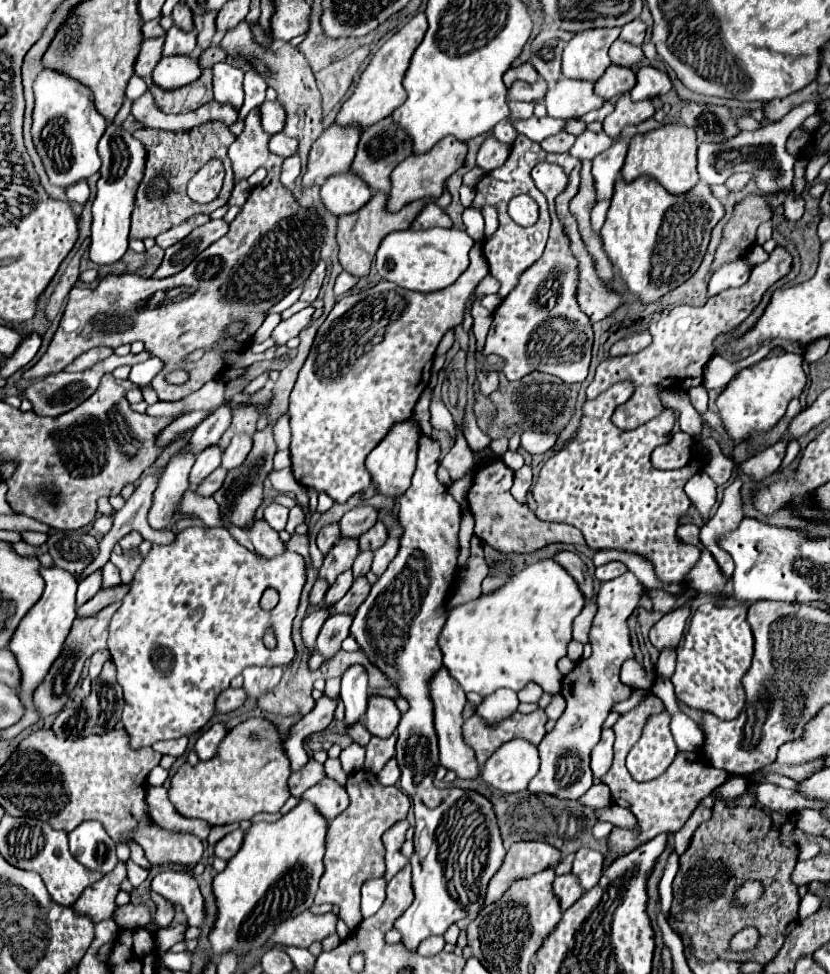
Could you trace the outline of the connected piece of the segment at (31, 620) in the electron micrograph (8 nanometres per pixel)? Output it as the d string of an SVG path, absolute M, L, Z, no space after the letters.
M41 568L41 576L45 580L45 592L39 598L39 602L23 616L17 630L13 632L13 638L9 640L9 650L13 652L17 666L21 670L21 682L19 682L19 698L23 706L33 698L33 690L45 680L45 674L49 672L49 666L57 660L57 656L63 650L65 638L69 634L69 628L73 620L77 618L75 610L75 592L77 592L77 580L73 574L61 570L61 568Z

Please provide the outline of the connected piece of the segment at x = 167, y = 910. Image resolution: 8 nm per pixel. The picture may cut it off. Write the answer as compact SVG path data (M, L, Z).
M151 891L151 899L157 905L155 924L159 928L167 928L169 922L173 920L173 906L169 906L169 902L165 898L153 891Z

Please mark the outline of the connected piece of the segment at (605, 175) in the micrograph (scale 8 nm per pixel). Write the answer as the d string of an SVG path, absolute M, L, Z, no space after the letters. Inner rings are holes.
M617 138L613 140L611 148L607 148L603 154L593 158L591 174L595 178L597 202L613 198L613 186L615 186L615 180L619 178L621 166L625 162L625 154L627 154L627 144L621 138Z

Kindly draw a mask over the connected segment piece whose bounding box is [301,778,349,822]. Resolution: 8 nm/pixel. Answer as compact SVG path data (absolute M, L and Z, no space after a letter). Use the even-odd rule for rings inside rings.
M323 778L319 784L305 790L301 794L301 800L309 800L327 822L337 818L337 814L345 812L349 806L349 796L345 788L331 778Z

